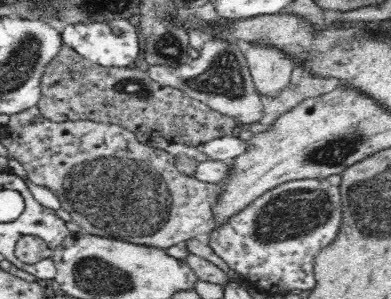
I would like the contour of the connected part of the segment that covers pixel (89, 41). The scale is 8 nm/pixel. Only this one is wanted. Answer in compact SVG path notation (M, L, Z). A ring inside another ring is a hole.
M117 19L111 23L75 23L68 25L62 32L64 45L75 50L85 59L94 64L107 65L107 67L133 67L133 63L139 57L139 37L137 27L125 19Z

